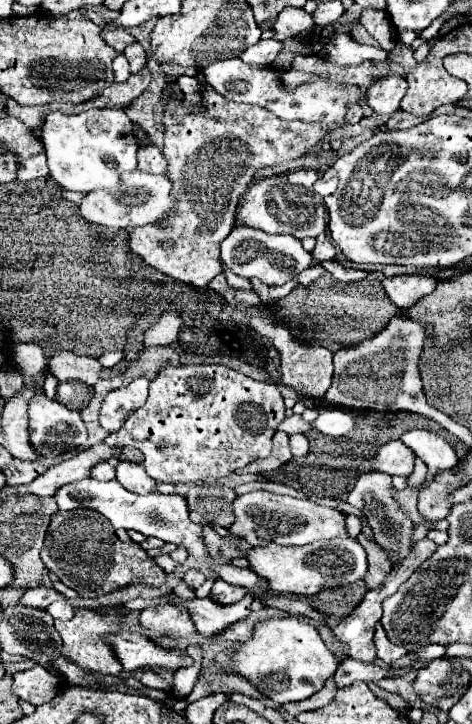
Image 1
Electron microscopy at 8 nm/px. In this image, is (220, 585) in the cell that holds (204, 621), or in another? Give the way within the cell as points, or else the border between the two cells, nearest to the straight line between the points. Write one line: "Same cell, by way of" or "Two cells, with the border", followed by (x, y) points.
Two cells, with the border (210, 597), (214, 598), (217, 602), (230, 604), (242, 600), (246, 596), (246, 593), (248, 593)

